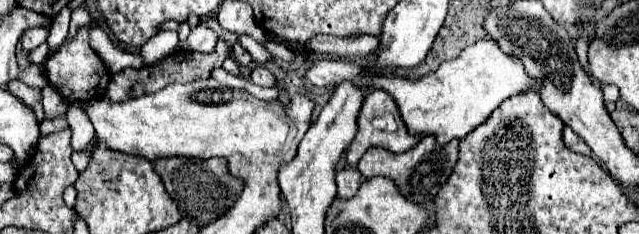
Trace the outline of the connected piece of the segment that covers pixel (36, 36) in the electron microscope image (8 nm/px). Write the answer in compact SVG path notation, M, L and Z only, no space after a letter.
M29 28L29 30L25 30L25 34L21 36L21 46L23 46L23 50L33 50L33 48L37 48L39 44L43 44L45 42L45 38L47 38L47 30L45 28Z

